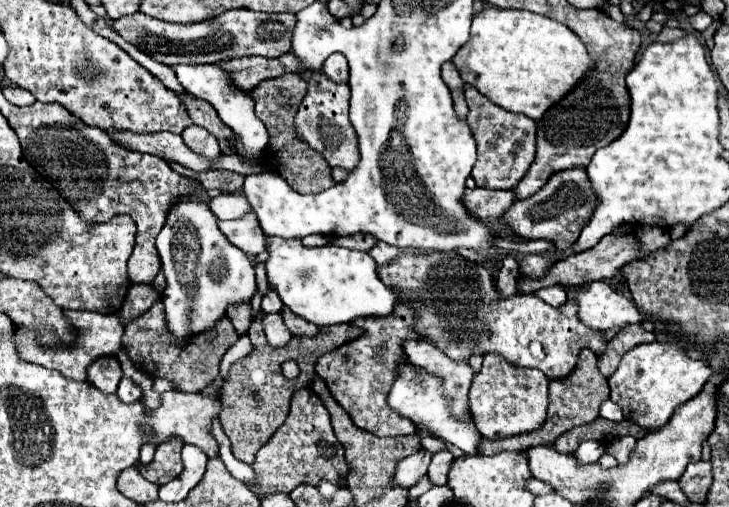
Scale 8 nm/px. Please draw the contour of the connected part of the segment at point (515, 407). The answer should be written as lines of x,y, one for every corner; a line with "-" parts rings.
486,354
480,374
474,376
468,394
470,412
484,438
498,440
538,430
546,422
548,378
540,370
518,370
502,356

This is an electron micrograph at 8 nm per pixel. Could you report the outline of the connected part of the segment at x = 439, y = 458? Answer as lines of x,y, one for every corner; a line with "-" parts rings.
442,450
442,452
436,452
430,466
428,466
428,478
434,486
442,486
446,484
448,480
448,470
450,470
450,464
452,464
452,454
448,450

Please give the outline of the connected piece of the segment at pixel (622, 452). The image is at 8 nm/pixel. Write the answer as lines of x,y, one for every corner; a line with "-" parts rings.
620,436
616,440
612,440
606,446
606,452
612,454
618,462
626,462
630,456
630,450
636,446
636,438
634,436

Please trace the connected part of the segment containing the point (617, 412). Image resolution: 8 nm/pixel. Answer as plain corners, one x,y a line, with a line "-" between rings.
604,400
600,406
600,416
608,418
608,420
622,420
622,410
612,400

